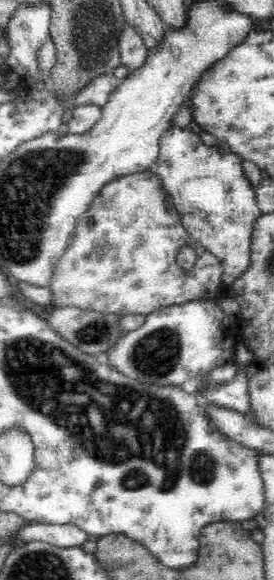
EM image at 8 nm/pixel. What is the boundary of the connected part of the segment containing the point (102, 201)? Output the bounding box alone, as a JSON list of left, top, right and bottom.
[50,171,222,316]

